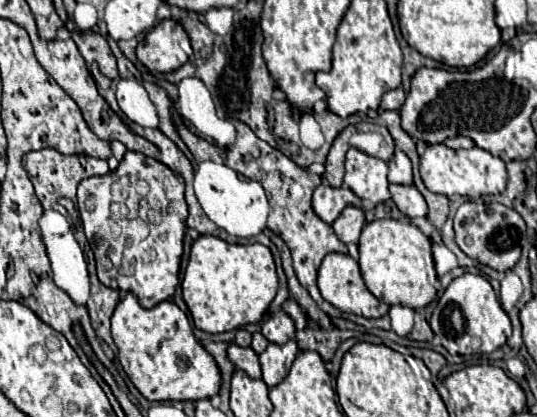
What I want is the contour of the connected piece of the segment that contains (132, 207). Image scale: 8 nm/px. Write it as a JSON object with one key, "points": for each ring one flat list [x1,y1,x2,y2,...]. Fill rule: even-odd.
{"points":[[127,151,121,159,119,167,107,175,101,177,87,177,79,183,77,199,79,199,79,215,83,221,83,231,87,235,87,241,95,253,97,261,97,277,103,285,111,289,121,291,133,291,139,299,139,305,145,309,155,307,157,303,169,299,177,285,179,285,179,265,183,255,183,237,187,231,187,203,185,203,185,181,179,173,171,171,167,165,159,163,153,157,147,157,143,153],[139,181,147,183,145,191,139,191],[121,203,125,205,127,213,123,219,115,219,111,205]]}

